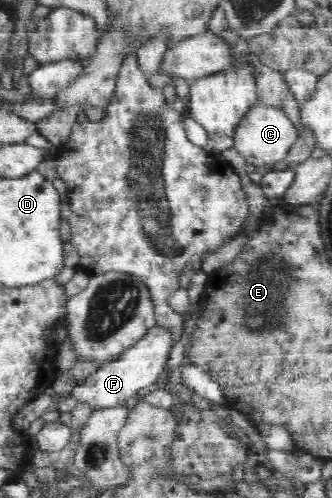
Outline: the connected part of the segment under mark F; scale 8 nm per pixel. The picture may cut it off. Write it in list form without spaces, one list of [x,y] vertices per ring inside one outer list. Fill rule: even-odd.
[[[158,326],[152,327],[148,333],[144,334],[143,338],[140,338],[140,341],[120,354],[120,358],[99,366],[83,382],[76,385],[71,392],[73,402],[88,404],[93,410],[127,404],[128,400],[134,397],[138,390],[163,380],[166,361],[175,343],[169,330]]]

